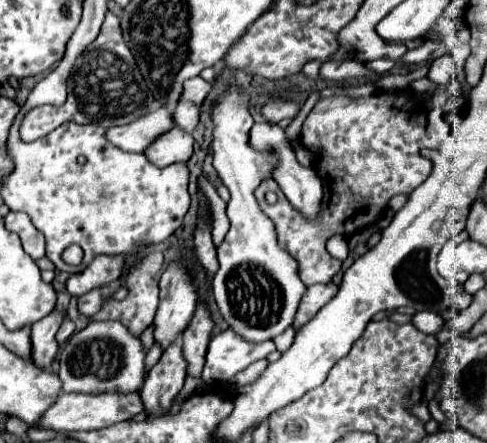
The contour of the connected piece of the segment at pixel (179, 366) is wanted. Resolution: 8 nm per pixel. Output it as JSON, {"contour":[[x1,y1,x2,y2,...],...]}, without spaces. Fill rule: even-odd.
{"contour":[[175,341,175,345,169,345,169,349,163,351,161,359,151,367,141,389,141,399,149,417,163,415,171,409,171,401,183,389,185,375,185,357,181,355,179,341]]}

